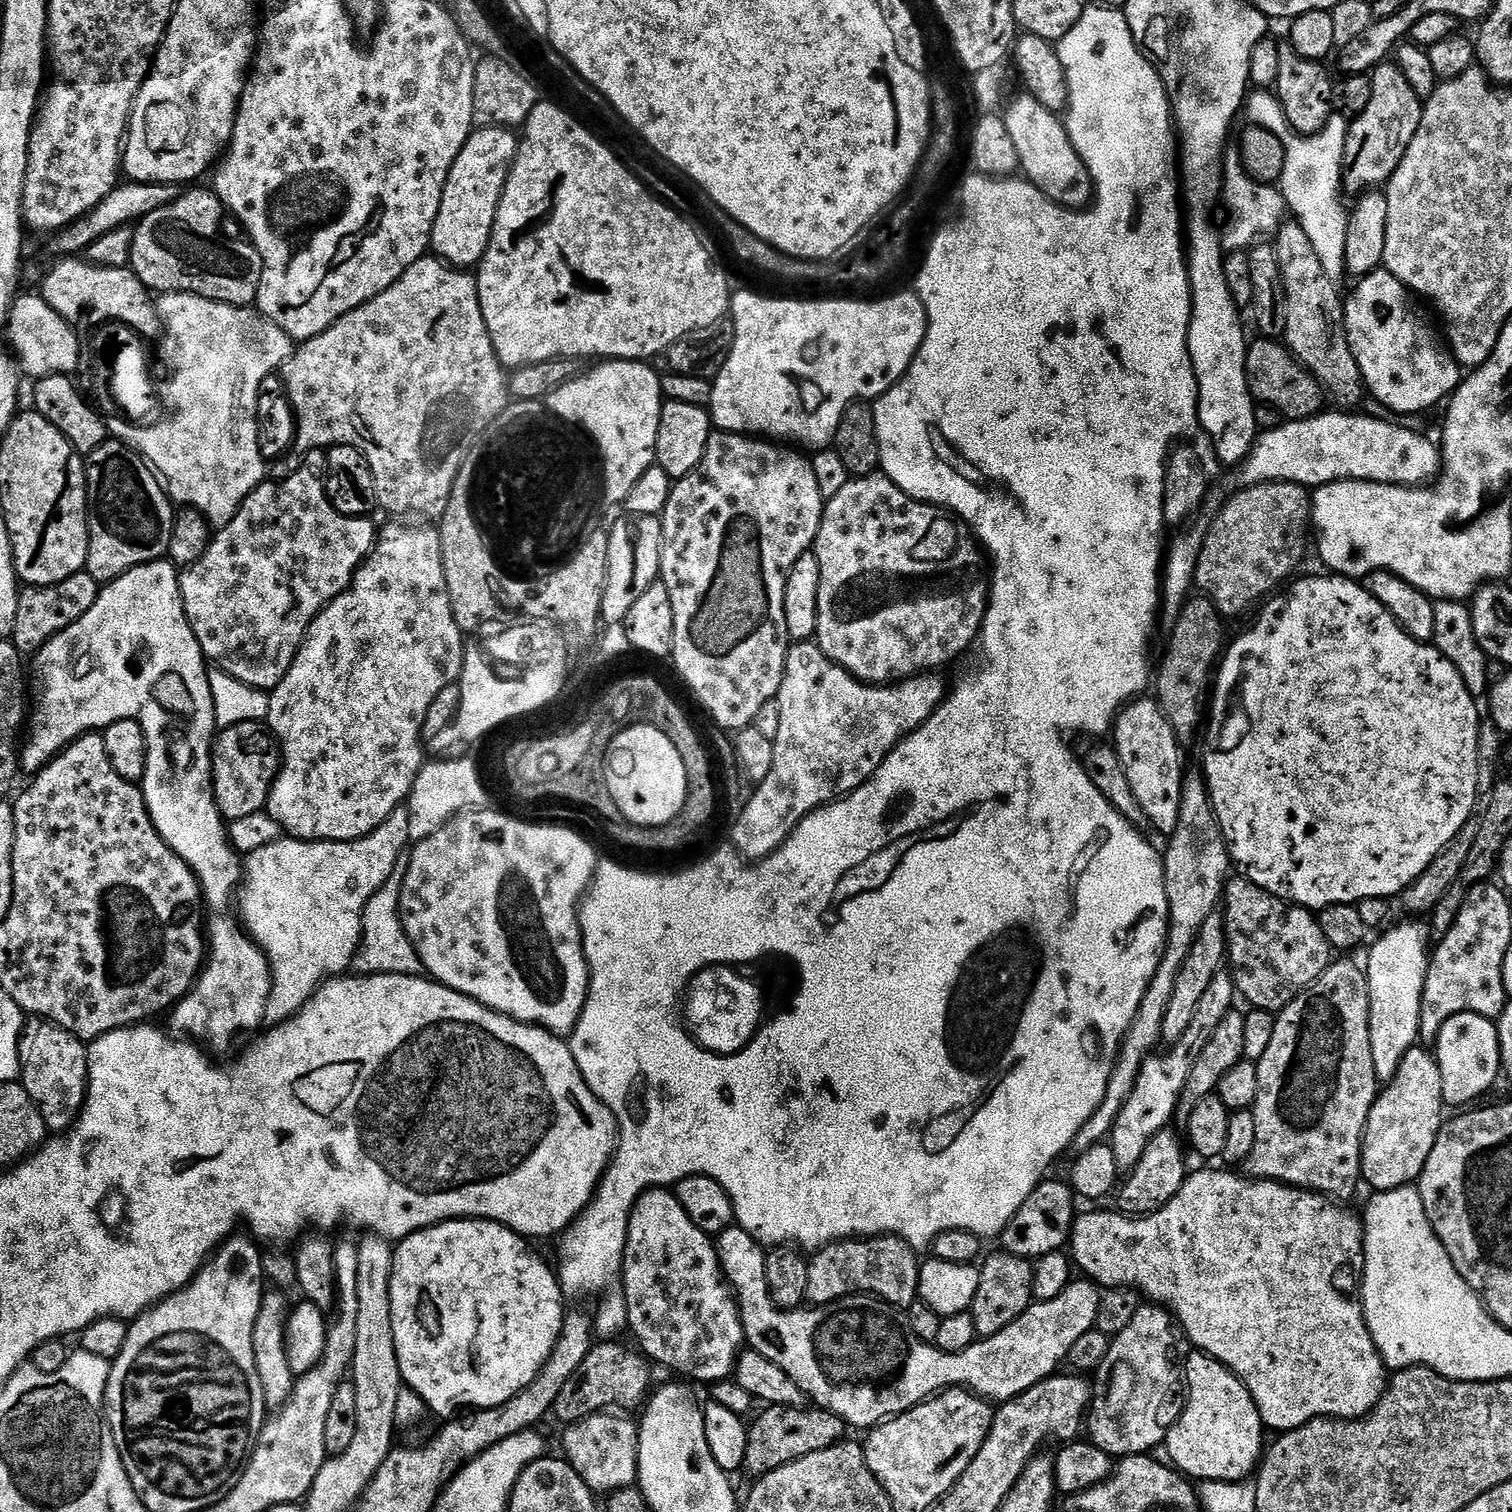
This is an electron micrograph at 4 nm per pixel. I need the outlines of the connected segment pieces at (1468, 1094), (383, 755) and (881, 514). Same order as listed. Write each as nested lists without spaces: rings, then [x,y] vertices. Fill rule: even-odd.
[[[1473,1012],[1454,1015],[1443,1024],[1434,1045],[1434,1055],[1442,1071],[1443,1100],[1450,1108],[1464,1108],[1475,1103],[1502,1072],[1499,1029],[1489,1017]]]
[[[388,522],[388,524],[379,529],[378,539],[371,555],[360,568],[349,585],[347,591],[341,593],[335,600],[329,601],[327,605],[316,615],[316,619],[308,626],[308,632],[304,636],[304,640],[300,644],[298,654],[294,658],[294,662],[290,666],[290,670],[286,674],[286,678],[282,678],[282,682],[277,688],[271,689],[269,695],[269,712],[266,719],[268,729],[272,731],[272,735],[276,737],[277,745],[282,753],[282,763],[280,770],[276,774],[276,780],[272,784],[272,789],[268,795],[268,806],[266,811],[270,814],[270,818],[274,818],[274,822],[278,822],[281,829],[293,840],[333,840],[334,842],[350,842],[351,840],[361,840],[362,837],[368,836],[375,828],[382,826],[382,822],[386,822],[386,818],[390,818],[390,814],[395,808],[401,807],[407,801],[408,795],[412,793],[412,787],[416,781],[416,776],[420,773],[421,768],[426,763],[424,757],[424,748],[420,745],[420,723],[424,720],[424,715],[432,708],[432,703],[447,690],[448,687],[455,685],[460,679],[460,674],[464,668],[466,654],[464,654],[465,633],[461,632],[458,622],[454,618],[454,610],[452,609],[452,599],[448,593],[446,586],[446,574],[444,573],[444,559],[442,558],[442,542],[440,541],[440,533],[435,527],[424,526],[428,528],[407,528],[404,522]]]
[[[873,474],[850,478],[846,486],[842,486],[842,490],[838,490],[838,494],[834,494],[834,498],[830,498],[825,503],[814,551],[821,570],[814,640],[822,650],[822,654],[826,654],[826,658],[830,658],[836,664],[841,664],[857,680],[862,680],[866,684],[883,686],[899,684],[900,681],[908,680],[912,676],[932,674],[937,670],[944,670],[940,668],[946,667],[951,660],[958,659],[971,644],[973,647],[977,643],[980,627],[984,621],[984,611],[988,608],[989,590],[985,576],[986,560],[979,543],[974,539],[971,531],[951,512],[938,508],[934,504],[924,504],[921,500],[914,499],[913,496],[907,496],[888,476]]]

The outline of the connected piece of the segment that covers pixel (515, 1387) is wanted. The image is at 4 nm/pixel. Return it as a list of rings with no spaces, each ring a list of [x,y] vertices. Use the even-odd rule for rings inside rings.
[[[465,1218],[463,1220],[445,1220],[442,1224],[435,1224],[433,1228],[423,1228],[420,1232],[415,1232],[414,1235],[408,1236],[404,1240],[399,1241],[395,1245],[392,1254],[392,1281],[390,1282],[390,1318],[392,1319],[392,1325],[394,1326],[394,1346],[396,1347],[396,1353],[398,1354],[398,1366],[400,1367],[401,1381],[407,1387],[411,1388],[413,1392],[417,1392],[418,1395],[424,1399],[427,1411],[429,1413],[437,1412],[438,1415],[444,1416],[443,1418],[452,1418],[457,1415],[461,1410],[479,1410],[481,1408],[497,1408],[502,1406],[510,1398],[514,1398],[523,1388],[529,1388],[536,1380],[537,1376],[544,1371],[544,1364],[550,1358],[550,1354],[556,1348],[556,1343],[560,1337],[560,1331],[564,1325],[564,1317],[566,1315],[566,1297],[563,1290],[560,1288],[560,1277],[552,1268],[531,1248],[529,1241],[518,1235],[514,1230],[510,1230],[504,1224],[495,1224],[493,1220],[477,1220],[475,1218]]]

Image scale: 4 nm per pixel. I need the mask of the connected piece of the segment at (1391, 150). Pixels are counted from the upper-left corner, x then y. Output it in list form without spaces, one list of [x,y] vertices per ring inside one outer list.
[[[1385,62],[1373,68],[1370,106],[1348,125],[1344,151],[1343,191],[1363,194],[1387,185],[1398,170],[1410,142],[1420,125],[1422,100],[1414,94],[1406,74],[1395,63]]]

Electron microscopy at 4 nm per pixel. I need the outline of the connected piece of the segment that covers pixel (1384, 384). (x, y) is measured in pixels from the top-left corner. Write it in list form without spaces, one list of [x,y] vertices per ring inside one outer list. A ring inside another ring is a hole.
[[[1387,270],[1374,271],[1357,284],[1360,285],[1353,290],[1352,297],[1347,297],[1344,306],[1344,325],[1350,350],[1358,362],[1360,373],[1364,376],[1367,391],[1384,403],[1390,411],[1401,414],[1424,414],[1427,408],[1434,407],[1440,399],[1443,401],[1451,397],[1460,387],[1462,369],[1451,351],[1446,350],[1442,340],[1440,345],[1435,330],[1420,313],[1420,308],[1416,305],[1417,297]]]

